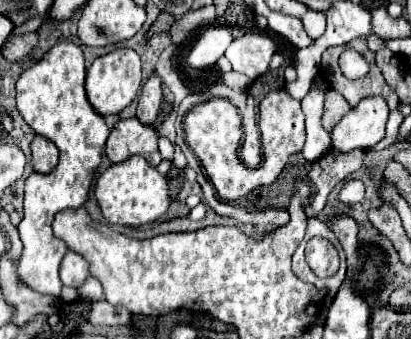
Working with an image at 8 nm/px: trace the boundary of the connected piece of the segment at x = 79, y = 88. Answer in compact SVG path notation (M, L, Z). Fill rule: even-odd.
M71 42L55 44L37 64L27 68L17 80L17 110L35 134L49 138L59 148L59 164L49 174L33 172L25 180L25 216L19 222L23 242L23 258L19 262L19 278L35 292L61 296L59 266L67 244L53 234L53 218L63 210L81 208L91 190L93 176L101 164L109 128L105 118L93 110L85 94L85 60L79 46Z

